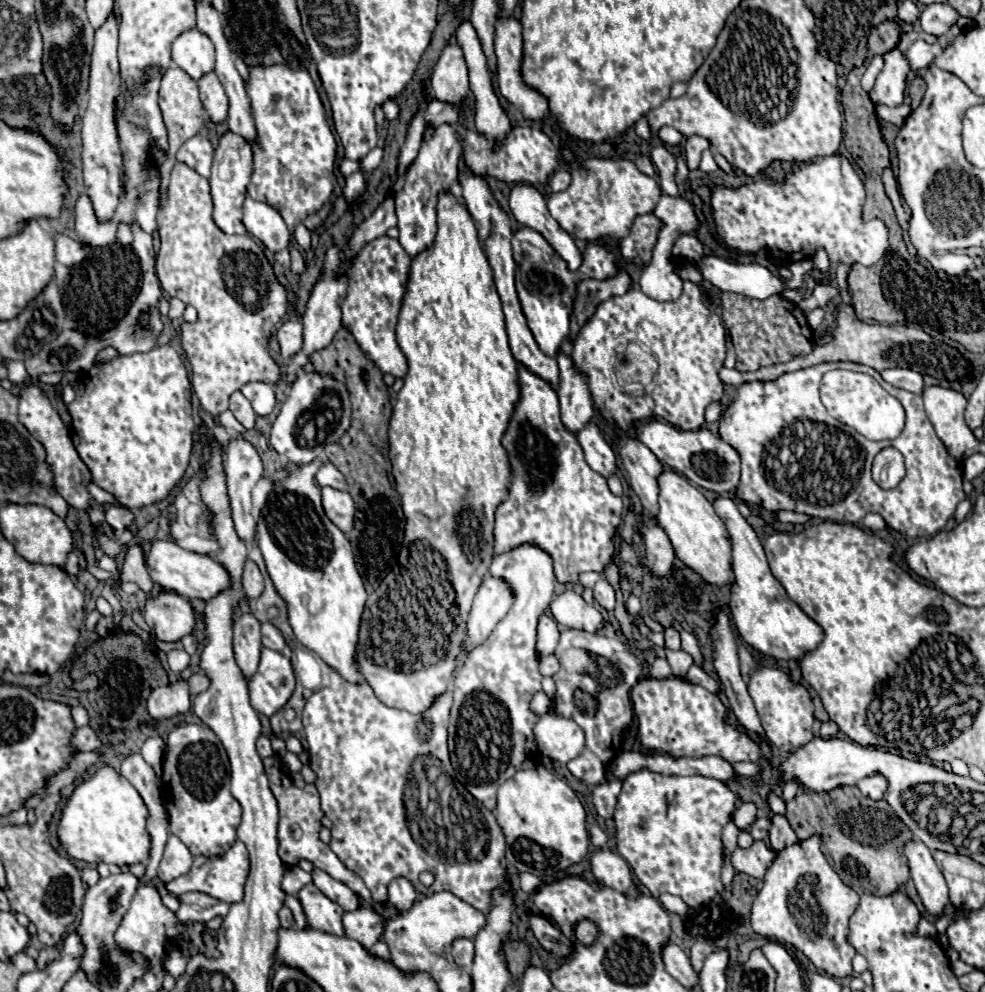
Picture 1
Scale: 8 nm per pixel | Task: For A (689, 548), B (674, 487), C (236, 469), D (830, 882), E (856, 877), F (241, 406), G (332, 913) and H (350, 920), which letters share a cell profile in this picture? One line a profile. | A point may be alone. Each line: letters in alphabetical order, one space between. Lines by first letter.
A B
C
D
E
F
G
H

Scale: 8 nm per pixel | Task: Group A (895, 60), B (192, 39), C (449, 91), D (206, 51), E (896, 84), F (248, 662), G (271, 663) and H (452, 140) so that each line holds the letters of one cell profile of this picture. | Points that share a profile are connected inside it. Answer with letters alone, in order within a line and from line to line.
A E
B D
C
F
G
H

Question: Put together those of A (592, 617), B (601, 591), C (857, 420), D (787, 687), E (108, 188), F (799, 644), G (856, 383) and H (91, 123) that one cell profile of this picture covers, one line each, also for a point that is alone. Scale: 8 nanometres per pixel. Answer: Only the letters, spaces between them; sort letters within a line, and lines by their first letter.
A
B
C G
D
E H
F

